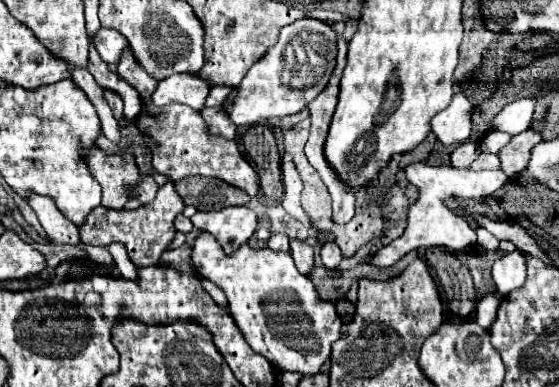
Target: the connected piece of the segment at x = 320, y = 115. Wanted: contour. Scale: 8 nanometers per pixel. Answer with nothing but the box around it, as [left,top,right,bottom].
[307,35,347,149]

